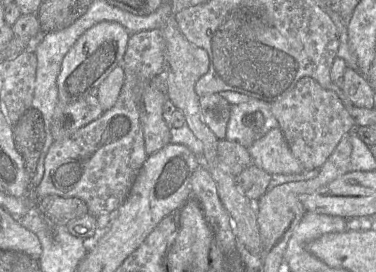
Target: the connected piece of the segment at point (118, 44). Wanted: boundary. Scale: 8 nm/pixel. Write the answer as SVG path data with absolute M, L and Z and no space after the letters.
M100 22L82 34L65 55L57 77L58 103L71 104L86 97L117 66L122 66L130 33L119 23Z

